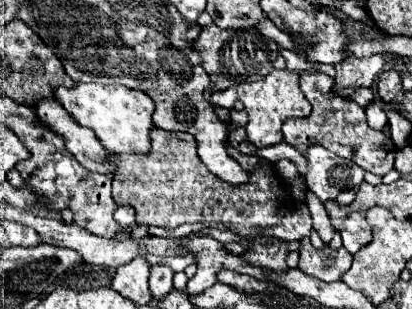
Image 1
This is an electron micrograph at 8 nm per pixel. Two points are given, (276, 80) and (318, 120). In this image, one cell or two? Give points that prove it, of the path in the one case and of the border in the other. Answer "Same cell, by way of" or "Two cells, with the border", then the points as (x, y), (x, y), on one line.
Two cells, with the border (284, 140), (282, 134), (283, 123), (290, 118), (307, 118), (312, 111), (312, 105), (307, 101), (303, 90), (300, 88), (300, 75)

